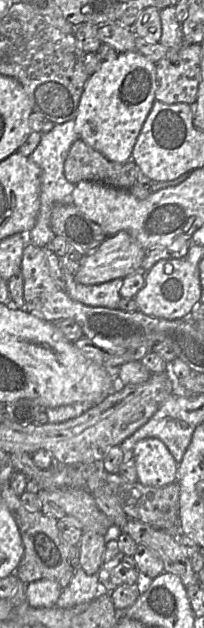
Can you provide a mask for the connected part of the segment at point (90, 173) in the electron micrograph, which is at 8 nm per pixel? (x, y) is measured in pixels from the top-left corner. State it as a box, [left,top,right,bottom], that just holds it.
[64,138,139,189]

